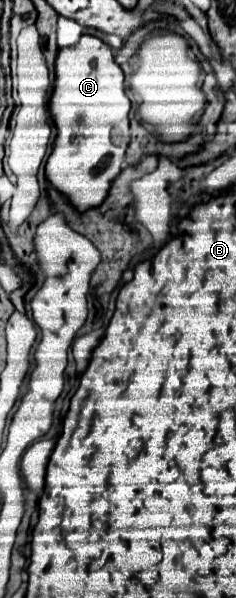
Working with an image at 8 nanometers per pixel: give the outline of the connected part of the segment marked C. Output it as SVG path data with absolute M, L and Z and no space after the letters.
M82 35L76 45L60 49L56 57L54 93L50 99L50 113L58 137L46 163L46 179L78 213L100 207L122 171L126 147L130 143L128 111L130 99L124 89L124 73L106 43L98 37Z

